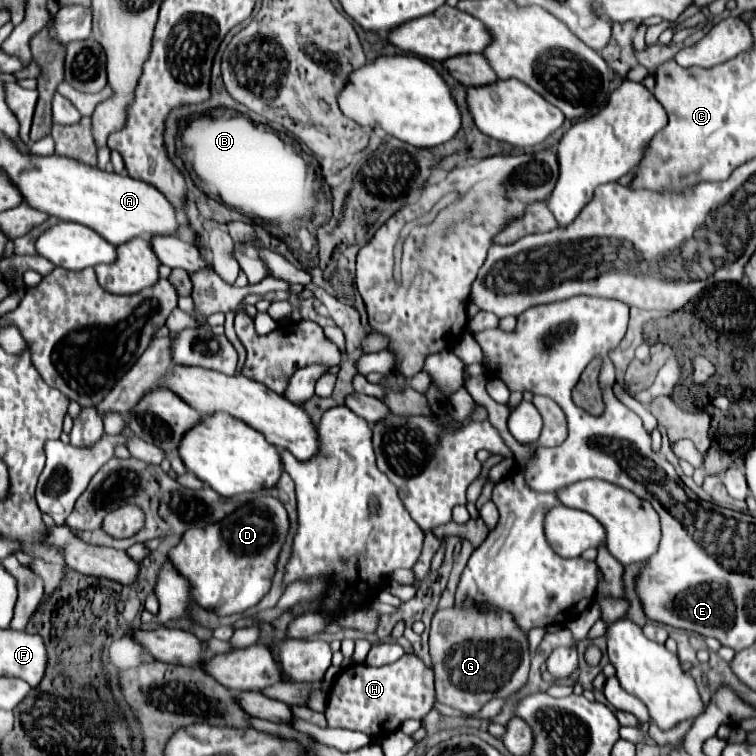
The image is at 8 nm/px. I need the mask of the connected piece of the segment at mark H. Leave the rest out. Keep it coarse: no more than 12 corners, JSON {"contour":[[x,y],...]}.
{"contour":[[404,654],[350,664],[328,694],[328,728],[384,738],[434,706],[432,670]]}

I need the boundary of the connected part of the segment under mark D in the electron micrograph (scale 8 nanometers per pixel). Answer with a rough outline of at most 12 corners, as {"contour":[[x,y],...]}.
{"contour":[[256,492],[190,528],[168,560],[196,606],[240,614],[268,594],[290,520]]}

